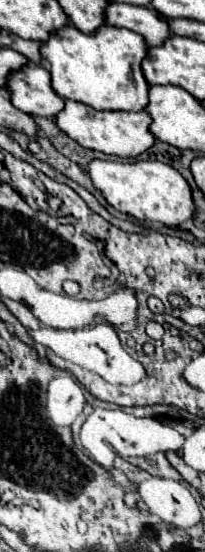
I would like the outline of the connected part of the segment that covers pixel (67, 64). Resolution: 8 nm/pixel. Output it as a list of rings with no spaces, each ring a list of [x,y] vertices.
[[[65,25],[63,29],[51,33],[47,41],[41,43],[39,53],[43,61],[49,65],[51,87],[59,97],[81,101],[97,111],[143,111],[147,107],[149,85],[141,73],[141,61],[147,53],[147,43],[141,35],[111,25],[101,25],[95,33],[81,33],[73,25]]]

